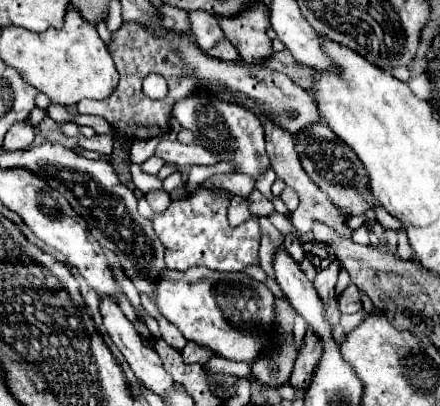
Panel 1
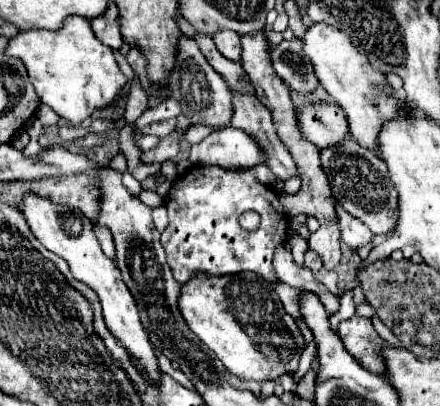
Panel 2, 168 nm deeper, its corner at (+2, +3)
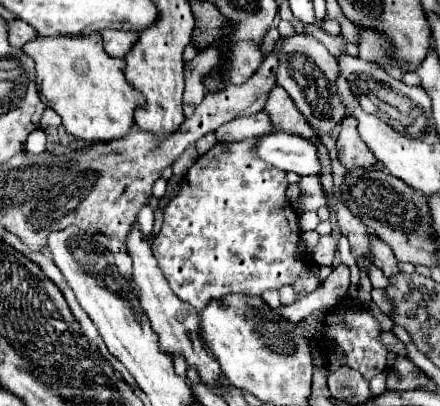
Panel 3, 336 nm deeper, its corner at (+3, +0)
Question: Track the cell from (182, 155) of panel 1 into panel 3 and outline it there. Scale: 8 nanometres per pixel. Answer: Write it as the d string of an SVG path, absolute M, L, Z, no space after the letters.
M272 133L264 135L256 143L256 153L270 165L280 167L284 171L292 171L296 175L314 175L320 177L324 173L318 147L290 133Z

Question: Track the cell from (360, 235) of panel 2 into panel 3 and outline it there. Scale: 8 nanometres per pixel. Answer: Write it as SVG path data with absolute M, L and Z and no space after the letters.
M370 237L370 245L372 245L372 259L376 263L376 267L386 275L386 277L392 277L392 275L398 275L402 273L402 269L398 267L398 261L396 257L392 255L392 249L378 237Z

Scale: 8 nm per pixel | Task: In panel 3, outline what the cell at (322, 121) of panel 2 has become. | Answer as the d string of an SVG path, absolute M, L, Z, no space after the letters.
M346 117L342 121L338 137L338 159L346 169L380 167L380 161L372 155L368 145L358 135L356 117Z

